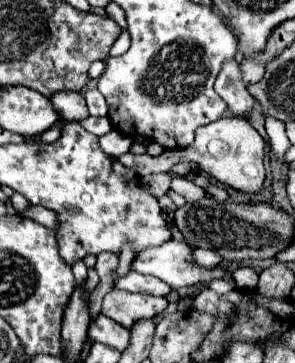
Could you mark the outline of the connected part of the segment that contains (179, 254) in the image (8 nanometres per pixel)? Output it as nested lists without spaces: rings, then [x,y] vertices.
[[[170,239],[166,241],[164,245],[156,245],[152,249],[144,249],[144,253],[138,253],[132,261],[132,271],[136,273],[144,273],[144,275],[154,275],[158,279],[162,279],[164,283],[172,285],[172,289],[180,289],[180,287],[192,287],[192,285],[198,285],[198,283],[206,283],[206,281],[212,281],[212,279],[228,279],[228,281],[234,281],[232,277],[226,275],[226,269],[224,267],[214,267],[214,269],[202,269],[198,265],[194,265],[192,261],[192,249],[184,243],[184,241],[176,241],[176,239]]]

